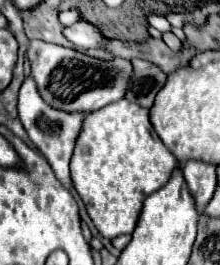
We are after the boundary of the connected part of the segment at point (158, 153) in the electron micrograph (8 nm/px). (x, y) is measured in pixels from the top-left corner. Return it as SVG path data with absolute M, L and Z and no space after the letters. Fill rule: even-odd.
M121 99L83 119L71 157L71 177L99 235L113 239L121 233L133 233L143 199L161 189L177 165L179 161L153 131L149 111Z

